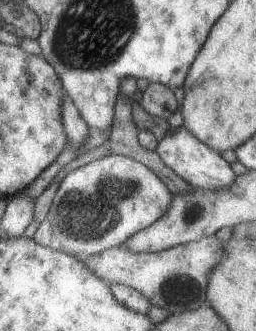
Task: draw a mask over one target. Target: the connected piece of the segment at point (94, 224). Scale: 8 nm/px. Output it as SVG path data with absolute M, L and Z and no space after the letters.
M111 153L67 173L52 196L46 218L51 225L52 240L59 243L60 250L80 259L80 255L91 256L122 245L131 231L148 227L168 210L170 200L168 188L151 169L132 158Z

